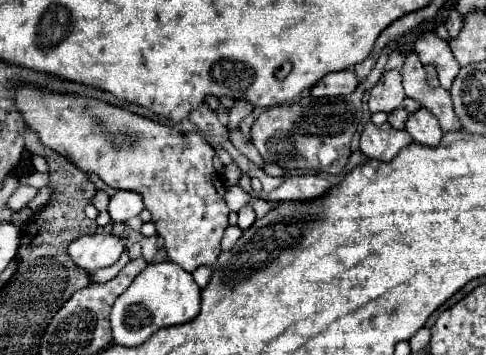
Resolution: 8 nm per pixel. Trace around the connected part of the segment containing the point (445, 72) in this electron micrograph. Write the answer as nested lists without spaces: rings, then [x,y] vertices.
[[[427,33],[417,39],[415,53],[419,55],[419,61],[423,65],[435,65],[435,69],[439,73],[441,87],[451,89],[461,67],[449,49],[449,43],[439,39],[435,33]]]

